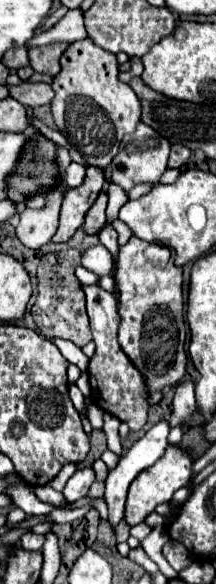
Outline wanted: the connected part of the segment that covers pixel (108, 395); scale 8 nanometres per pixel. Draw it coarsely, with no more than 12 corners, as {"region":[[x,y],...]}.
{"region":[[84,286],[92,402],[142,430],[148,386],[118,344],[118,302]]}

